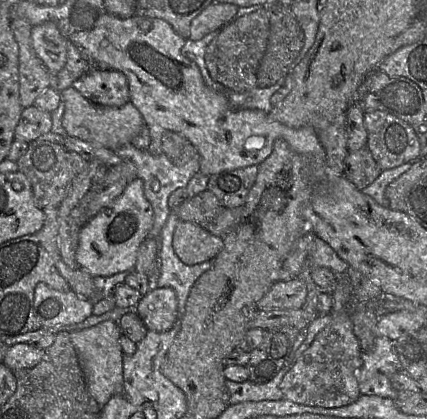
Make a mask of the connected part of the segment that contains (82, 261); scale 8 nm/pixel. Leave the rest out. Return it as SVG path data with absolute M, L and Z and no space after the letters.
M136 178L110 205L103 208L80 230L76 262L78 268L92 277L108 277L135 267L141 243L149 236L153 226L154 213L144 195L144 182Z

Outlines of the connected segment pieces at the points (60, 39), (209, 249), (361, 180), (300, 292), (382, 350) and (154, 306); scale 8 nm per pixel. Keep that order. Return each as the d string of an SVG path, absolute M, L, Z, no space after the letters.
M47 21L32 28L32 44L37 56L51 74L58 73L67 62L67 44L59 25Z
M180 220L174 230L174 251L186 265L214 260L223 247L223 238L211 234L198 224Z
M366 146L349 152L345 159L344 176L358 189L363 190L372 184L382 170Z
M294 278L278 280L272 284L267 293L258 301L258 310L301 309L306 302L307 288L305 283Z
M377 336L372 351L362 352L362 366L358 371L361 395L377 395L394 400L397 392L391 385L391 376L402 370L396 352L396 343Z
M153 287L136 305L136 313L149 331L165 332L177 318L177 297L170 287Z

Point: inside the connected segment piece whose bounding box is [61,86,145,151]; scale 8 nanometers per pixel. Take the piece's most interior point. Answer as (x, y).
(111, 127)

